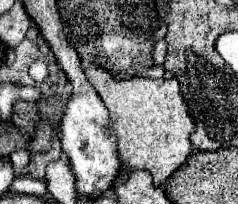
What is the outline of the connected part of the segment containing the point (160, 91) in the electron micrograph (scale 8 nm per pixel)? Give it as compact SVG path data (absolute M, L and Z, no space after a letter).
M90 66L84 70L86 80L98 92L110 112L108 130L118 138L118 158L126 170L148 170L156 186L178 170L192 152L190 132L194 122L178 88L176 78L126 78L118 80L108 70Z

